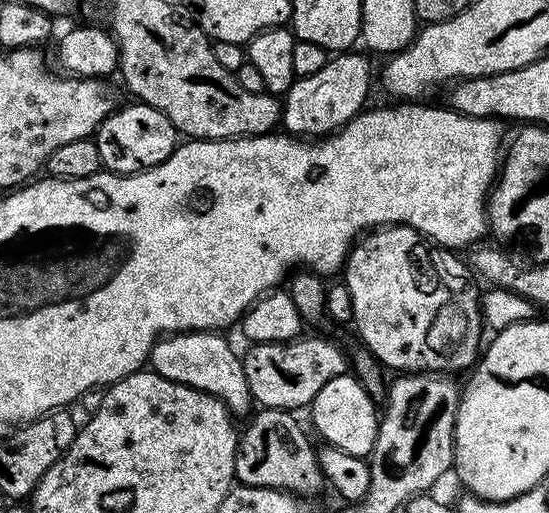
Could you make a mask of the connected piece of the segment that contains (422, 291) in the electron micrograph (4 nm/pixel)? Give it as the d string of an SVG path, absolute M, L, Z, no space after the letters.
M389 225L365 234L348 253L348 262L342 268L342 281L350 289L350 297L354 301L354 313L351 322L356 323L356 331L360 334L363 346L385 368L393 367L396 373L456 373L467 372L477 362L480 343L480 327L482 328L482 291L476 288L477 280L470 270L469 264L459 259L457 252L433 245L413 227Z

